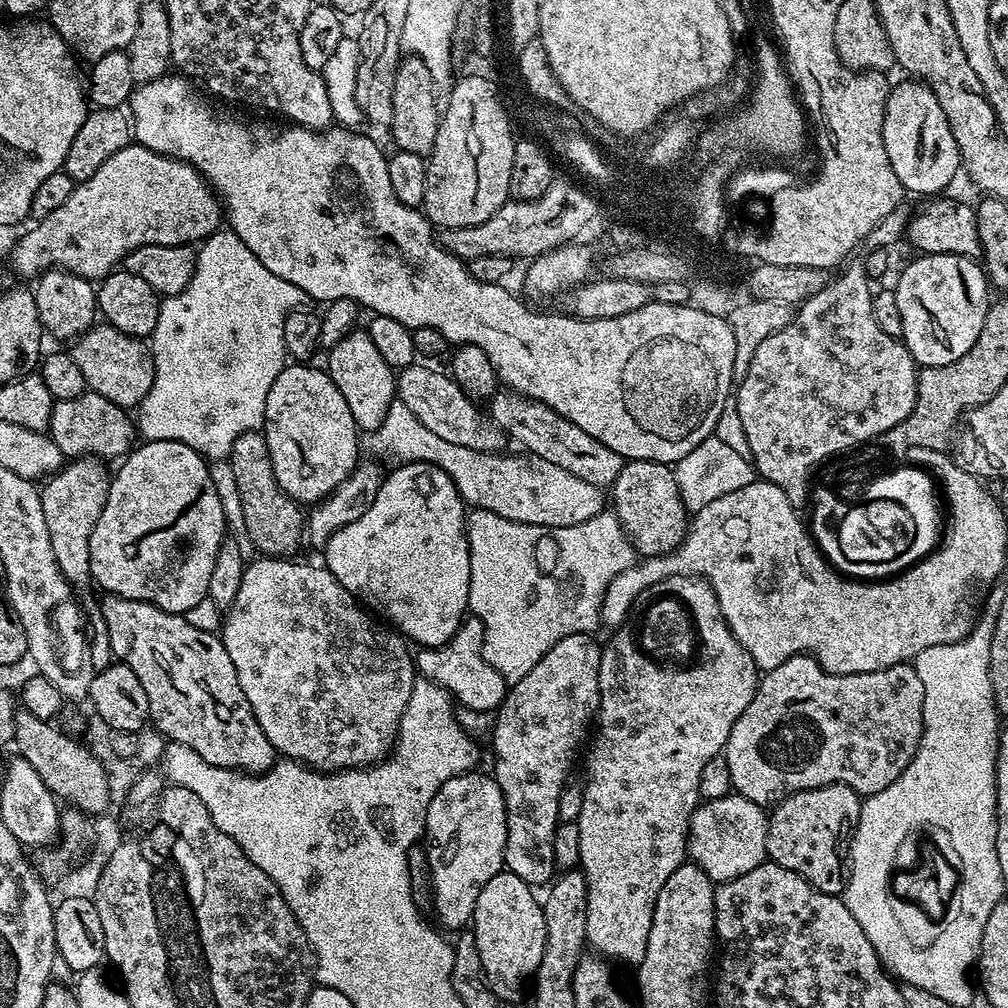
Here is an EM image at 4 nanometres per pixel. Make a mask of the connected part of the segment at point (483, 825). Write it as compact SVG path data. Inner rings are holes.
M471 770L458 777L452 777L430 800L426 810L424 831L430 870L432 871L432 908L440 919L439 927L464 930L471 925L474 906L482 886L494 878L494 874L505 871L504 851L506 850L506 810L504 795L498 782L491 776L483 776L479 770Z

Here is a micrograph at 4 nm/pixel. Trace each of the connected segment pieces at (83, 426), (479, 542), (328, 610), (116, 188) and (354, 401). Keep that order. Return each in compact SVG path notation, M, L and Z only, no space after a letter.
M85 391L78 398L66 398L53 403L52 417L47 433L52 441L58 446L58 450L65 458L103 458L105 461L112 462L112 459L123 458L132 451L138 440L138 428L125 409L119 408L110 398L102 398L102 394L97 392Z
M472 508L466 516L466 531L468 533L468 549L470 550L470 594L468 595L469 611L483 624L483 657L490 666L494 666L502 674L505 683L514 685L526 676L538 664L539 658L546 654L547 650L568 634L595 633L596 627L601 627L600 611L604 605L604 595L614 578L622 574L631 564L637 563L638 553L628 541L628 535L624 532L624 527L620 525L620 520L616 517L615 511L605 510L594 514L586 522L578 522L578 526L538 526L537 524L523 524L502 518L485 508Z
M292 558L256 559L260 560L254 561L253 564L251 561L245 567L242 586L238 586L238 594L232 607L227 609L226 616L229 616L229 620L224 624L222 639L226 645L226 654L230 654L230 662L234 662L236 667L242 694L246 694L254 710L254 718L258 726L262 726L262 734L270 738L270 746L274 746L281 757L297 760L307 768L315 768L317 772L342 772L346 768L367 768L368 765L378 764L388 756L396 743L399 723L402 722L403 711L406 710L412 687L418 677L414 656L411 651L408 653L409 645L405 637L385 626L371 611L366 610L365 605L355 596L351 596L327 568L315 568L312 564L295 564L297 561Z
M133 142L118 150L118 154L110 154L110 158L106 158L106 162L98 166L97 172L73 187L70 198L66 198L64 205L58 206L54 214L46 214L46 218L33 223L28 233L15 241L12 264L20 276L36 278L41 272L57 267L87 280L99 282L110 275L135 248L144 244L192 246L203 242L221 224L222 205L211 184L194 165L175 160L173 156L163 156Z
M353 330L345 335L334 347L327 349L328 377L338 386L342 398L346 398L346 406L350 406L350 414L354 414L354 422L361 433L371 434L382 426L390 406L397 399L397 373L378 354L374 342L370 342L370 334L366 330Z

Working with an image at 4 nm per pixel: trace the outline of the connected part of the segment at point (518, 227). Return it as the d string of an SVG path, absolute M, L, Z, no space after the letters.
M554 182L546 190L546 194L538 198L509 199L508 203L494 210L494 214L490 214L486 222L478 222L478 226L445 228L439 233L438 239L445 250L465 262L483 258L486 254L498 254L509 258L517 258L516 256L535 258L580 238L576 236L585 234L593 213L593 204L589 203L589 199L574 183Z

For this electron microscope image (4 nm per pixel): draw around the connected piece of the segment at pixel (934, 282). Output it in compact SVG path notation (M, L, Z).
M920 254L900 272L894 283L894 291L898 298L898 311L902 314L902 339L910 350L917 365L946 366L950 362L958 362L966 350L974 346L978 334L982 334L982 322L988 313L990 303L990 285L988 277L981 265L971 256L955 256L954 254Z

